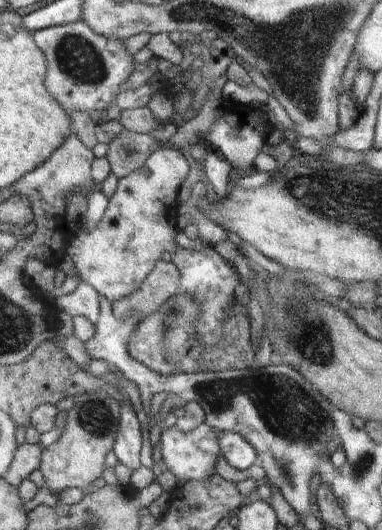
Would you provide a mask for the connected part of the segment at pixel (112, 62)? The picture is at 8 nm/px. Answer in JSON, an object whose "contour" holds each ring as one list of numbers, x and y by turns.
{"contour":[[77,21,66,25,55,25,43,30,33,32,34,41,43,50,47,58,48,72,46,74,47,90,61,103,68,111,103,110,109,104,117,105,121,110,140,109,150,102,155,92,150,85,145,84,135,90,124,90,123,84,128,79,135,66,135,56,129,55,125,50,124,41,118,41,103,35,99,35,92,27]]}

